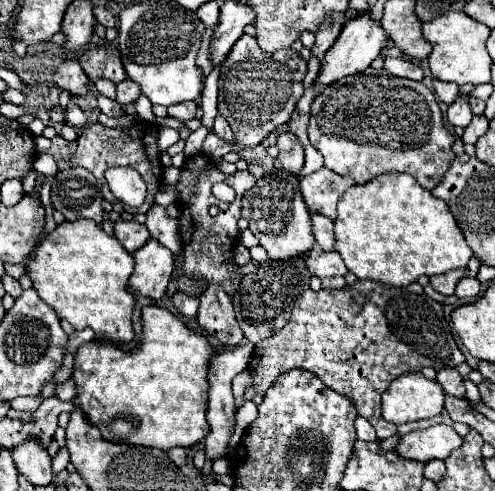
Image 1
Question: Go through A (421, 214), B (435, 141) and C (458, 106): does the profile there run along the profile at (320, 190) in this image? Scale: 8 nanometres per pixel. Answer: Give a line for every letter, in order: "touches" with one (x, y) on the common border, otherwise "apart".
A: touches (339, 199)
B: touches (340, 174)
C: apart

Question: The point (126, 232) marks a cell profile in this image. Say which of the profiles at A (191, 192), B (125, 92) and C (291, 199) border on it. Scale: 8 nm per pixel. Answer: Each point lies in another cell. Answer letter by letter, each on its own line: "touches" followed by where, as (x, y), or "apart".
A: apart
B: apart
C: apart

